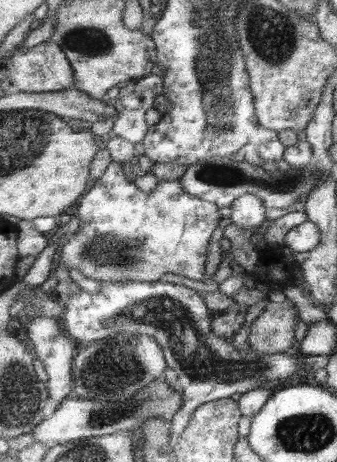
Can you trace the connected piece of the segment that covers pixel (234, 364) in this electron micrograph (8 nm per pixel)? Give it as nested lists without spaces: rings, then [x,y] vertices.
[[[100,282],[101,289],[97,293],[89,293],[79,288],[79,294],[75,294],[67,306],[65,312],[56,320],[65,328],[66,332],[76,341],[80,348],[88,347],[97,340],[107,340],[111,336],[120,335],[121,332],[139,332],[153,336],[164,349],[168,366],[178,376],[178,385],[184,393],[184,404],[171,421],[173,441],[185,432],[193,414],[205,404],[216,402],[225,398],[231,398],[233,394],[245,395],[254,389],[263,389],[267,384],[275,382],[283,383],[287,378],[293,378],[301,374],[302,365],[299,353],[288,354],[256,354],[251,348],[247,352],[241,352],[233,346],[230,339],[222,338],[215,334],[212,328],[212,312],[202,292],[193,290],[181,284],[168,282]]]

